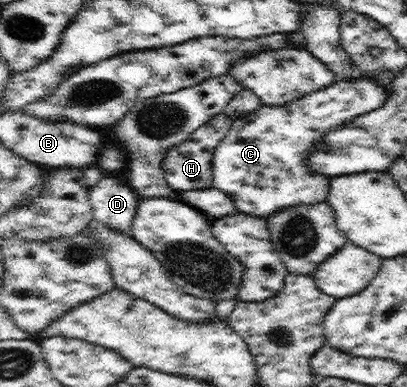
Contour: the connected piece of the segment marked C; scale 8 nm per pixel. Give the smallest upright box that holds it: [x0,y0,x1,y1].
[214,79,390,218]

